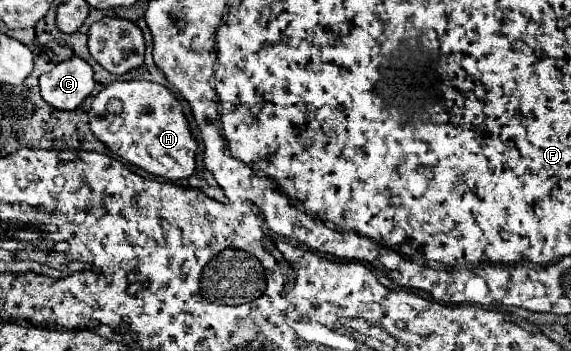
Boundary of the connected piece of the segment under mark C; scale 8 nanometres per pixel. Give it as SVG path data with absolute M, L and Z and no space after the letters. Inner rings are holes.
M73 56L39 78L41 96L57 110L75 110L93 92L93 68Z

